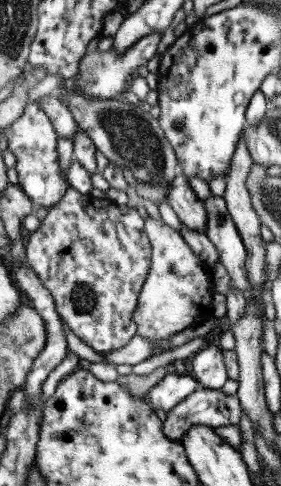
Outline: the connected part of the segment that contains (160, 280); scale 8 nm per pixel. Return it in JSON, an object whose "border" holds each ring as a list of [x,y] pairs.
{"border":[[[147,216],[144,219],[144,233],[148,237],[151,249],[150,267],[148,275],[140,288],[136,309],[132,312],[131,319],[136,324],[135,333],[155,343],[155,349],[149,355],[150,357],[162,353],[166,354],[166,351],[170,349],[167,345],[167,339],[171,335],[182,331],[198,317],[205,318],[210,315],[212,283],[204,263],[197,254],[188,248],[179,233],[172,227],[164,224],[162,220],[154,220],[152,217]]]}

